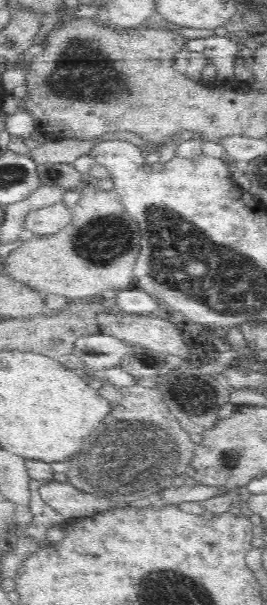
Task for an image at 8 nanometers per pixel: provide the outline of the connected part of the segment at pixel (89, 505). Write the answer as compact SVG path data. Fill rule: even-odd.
M47 480L38 490L42 501L59 511L68 522L108 511L114 504L106 499L108 496L96 497L92 493L80 491L68 481Z

